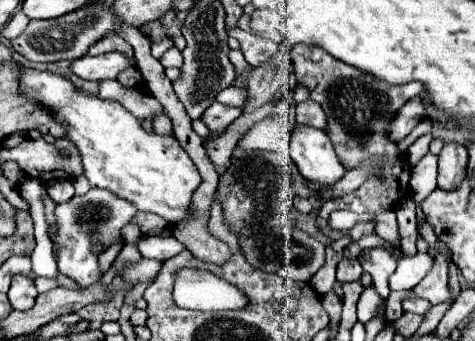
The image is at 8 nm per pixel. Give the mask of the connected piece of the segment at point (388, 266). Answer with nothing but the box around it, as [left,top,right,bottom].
[359,247,397,299]

